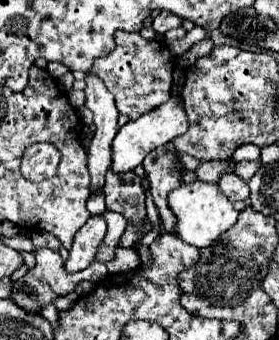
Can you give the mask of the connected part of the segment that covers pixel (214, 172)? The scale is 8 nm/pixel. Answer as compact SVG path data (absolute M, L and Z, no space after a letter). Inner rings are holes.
M227 159L227 161L205 161L197 169L197 177L201 181L217 183L217 179L221 179L221 175L227 173L227 171L231 171L231 173L235 171L235 161L233 159Z

